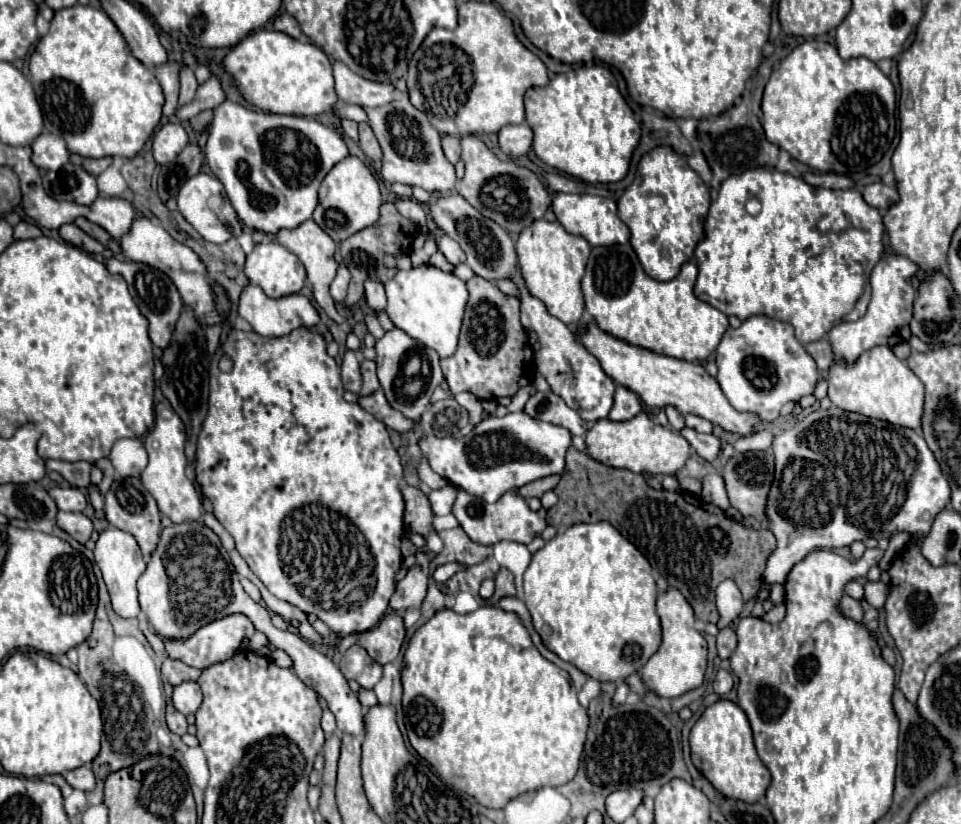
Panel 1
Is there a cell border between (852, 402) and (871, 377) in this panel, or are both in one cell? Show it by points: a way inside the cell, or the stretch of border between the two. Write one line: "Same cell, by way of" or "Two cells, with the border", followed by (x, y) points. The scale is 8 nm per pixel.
Same cell, by way of (862, 390)

